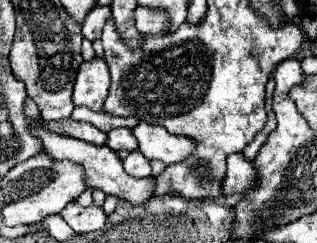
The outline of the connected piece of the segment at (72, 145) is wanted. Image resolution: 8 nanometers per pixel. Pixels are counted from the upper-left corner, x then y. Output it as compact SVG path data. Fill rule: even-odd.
M26 98L26 102L24 102L24 116L26 116L28 122L36 122L30 132L32 132L32 136L42 140L42 148L48 156L52 156L54 160L70 160L70 162L76 162L84 168L84 180L88 180L90 190L102 190L106 196L120 198L120 200L124 200L132 206L146 204L154 196L154 186L156 184L154 184L152 176L134 178L134 176L126 174L126 170L122 168L122 160L108 146L94 146L94 144L88 144L84 140L76 140L76 138L70 138L70 136L60 136L60 134L44 130L42 120L40 120L40 110L36 108L36 102L32 98Z

